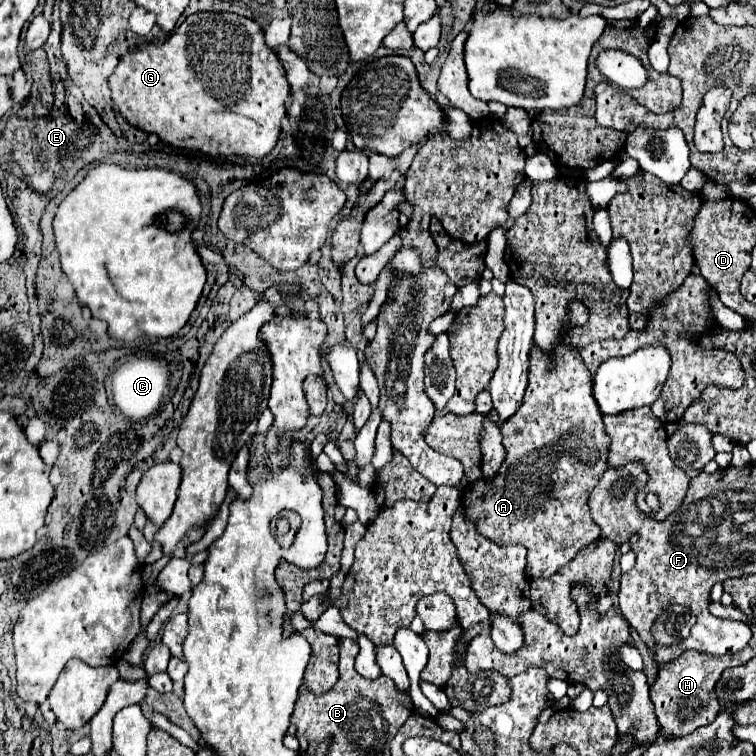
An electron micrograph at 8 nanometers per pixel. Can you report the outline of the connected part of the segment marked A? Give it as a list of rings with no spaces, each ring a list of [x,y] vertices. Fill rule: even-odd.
[[[558,342],[554,346],[554,356],[532,346],[524,400],[500,430],[506,460],[494,478],[480,478],[462,490],[462,506],[468,512],[468,520],[484,538],[498,546],[520,544],[528,550],[526,572],[530,578],[550,578],[560,566],[572,560],[580,548],[600,538],[600,526],[592,520],[586,500],[608,468],[610,438],[604,432],[600,408],[592,398],[592,374],[586,370],[576,346]]]

